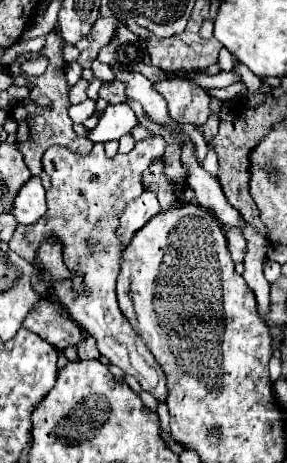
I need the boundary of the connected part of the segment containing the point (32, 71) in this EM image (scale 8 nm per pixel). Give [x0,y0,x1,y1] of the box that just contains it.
[22,54,48,76]

